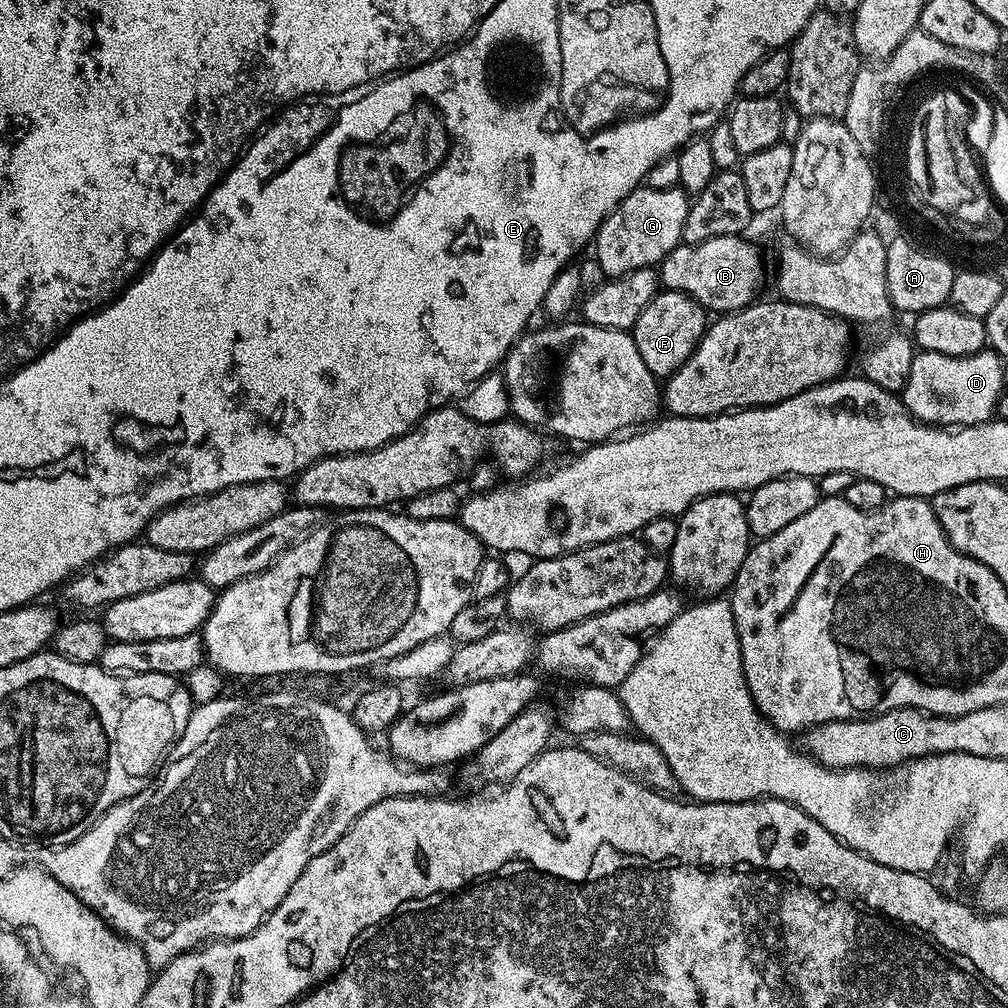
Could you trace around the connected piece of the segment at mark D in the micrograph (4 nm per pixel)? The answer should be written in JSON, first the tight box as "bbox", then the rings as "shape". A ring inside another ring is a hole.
{"bbox":[911,348,1006,425],"shape":[[[986,348],[970,356],[952,356],[922,350],[913,355],[911,366],[914,370],[930,370],[930,380],[932,380],[932,370],[938,370],[940,390],[950,390],[950,382],[952,382],[956,406],[964,410],[964,416],[966,414],[972,416],[974,425],[984,424],[995,415],[998,401],[1006,388],[1002,380],[1002,370],[1005,367],[1003,359],[995,351]]]}

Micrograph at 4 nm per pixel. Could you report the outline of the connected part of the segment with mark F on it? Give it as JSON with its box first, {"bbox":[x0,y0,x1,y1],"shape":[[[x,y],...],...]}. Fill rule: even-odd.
{"bbox":[630,290,706,378],"shape":[[[660,290],[630,329],[642,362],[657,378],[667,378],[677,372],[694,354],[698,342],[704,337],[706,309],[684,292]]]}

